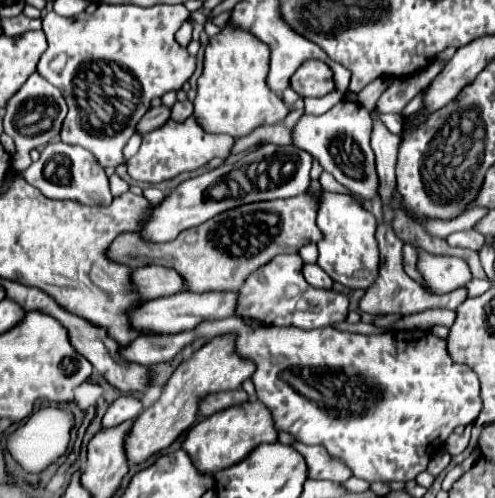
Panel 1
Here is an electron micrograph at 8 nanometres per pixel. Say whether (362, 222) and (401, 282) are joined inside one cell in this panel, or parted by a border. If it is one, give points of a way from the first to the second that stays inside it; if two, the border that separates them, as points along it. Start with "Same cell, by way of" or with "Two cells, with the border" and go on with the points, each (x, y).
Two cells, with the border (366, 291), (374, 283), (374, 280), (376, 280), (378, 275), (380, 257), (378, 243), (375, 237), (377, 224)

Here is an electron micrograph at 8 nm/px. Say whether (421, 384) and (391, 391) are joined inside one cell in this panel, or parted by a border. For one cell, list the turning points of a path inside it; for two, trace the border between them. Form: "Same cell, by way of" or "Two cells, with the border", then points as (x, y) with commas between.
Same cell, by way of (424, 381), (410, 377)

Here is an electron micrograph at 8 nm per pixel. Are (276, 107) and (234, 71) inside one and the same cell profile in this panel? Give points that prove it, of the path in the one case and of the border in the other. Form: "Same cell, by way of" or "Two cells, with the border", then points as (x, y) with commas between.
Same cell, by way of (272, 108), (251, 86)

